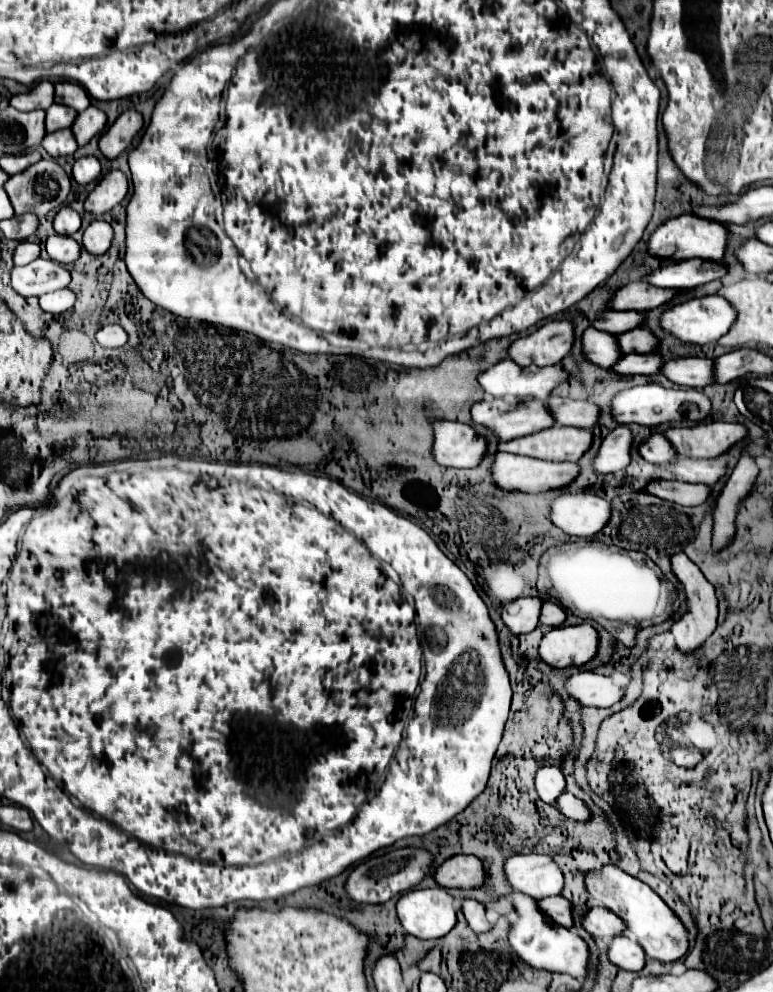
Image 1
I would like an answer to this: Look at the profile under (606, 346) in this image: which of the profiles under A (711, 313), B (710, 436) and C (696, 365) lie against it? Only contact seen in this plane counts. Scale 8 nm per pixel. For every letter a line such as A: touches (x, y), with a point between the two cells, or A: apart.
A: apart
B: apart
C: apart

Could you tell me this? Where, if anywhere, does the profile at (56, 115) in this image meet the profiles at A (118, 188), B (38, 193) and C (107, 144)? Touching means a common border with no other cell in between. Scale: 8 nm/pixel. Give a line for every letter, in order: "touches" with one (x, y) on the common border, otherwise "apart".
A: apart
B: apart
C: apart

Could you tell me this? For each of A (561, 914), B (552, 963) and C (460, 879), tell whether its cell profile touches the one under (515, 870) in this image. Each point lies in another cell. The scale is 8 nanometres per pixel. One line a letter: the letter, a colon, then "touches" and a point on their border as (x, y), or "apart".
A: touches (549, 896)
B: touches (527, 894)
C: apart

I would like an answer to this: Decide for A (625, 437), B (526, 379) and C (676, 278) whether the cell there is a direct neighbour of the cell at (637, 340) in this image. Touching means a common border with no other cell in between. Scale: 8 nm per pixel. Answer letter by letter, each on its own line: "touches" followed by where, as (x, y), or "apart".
A: apart
B: apart
C: apart

